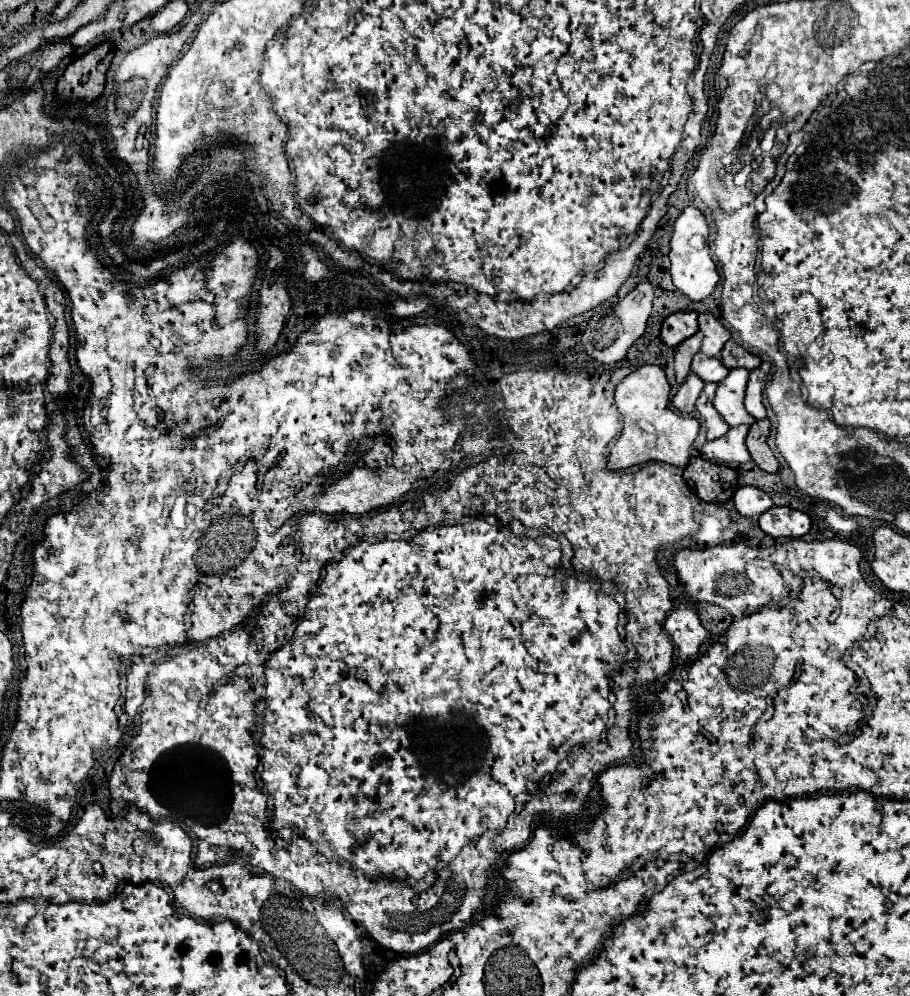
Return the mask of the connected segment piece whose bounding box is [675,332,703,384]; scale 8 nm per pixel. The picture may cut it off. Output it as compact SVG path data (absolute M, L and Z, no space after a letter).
M697 332L697 334L689 336L687 340L683 340L683 342L675 348L675 376L677 376L677 382L679 382L679 384L681 384L681 382L685 380L685 376L691 372L691 358L699 352L701 340L703 340L703 332Z

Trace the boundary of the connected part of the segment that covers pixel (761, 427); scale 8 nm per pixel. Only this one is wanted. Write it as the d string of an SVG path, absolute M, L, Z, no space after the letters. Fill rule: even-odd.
M757 420L747 434L747 448L751 452L751 458L757 462L757 466L765 472L777 472L779 462L775 458L775 454L771 452L767 438L769 438L769 430L771 430L771 422L765 420Z

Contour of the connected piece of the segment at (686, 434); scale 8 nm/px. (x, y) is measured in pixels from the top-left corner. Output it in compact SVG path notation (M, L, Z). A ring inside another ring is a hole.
M641 366L617 384L615 402L625 420L625 428L617 444L609 452L607 458L609 470L613 472L627 470L645 462L665 462L685 468L685 464L689 462L691 444L699 432L699 422L693 416L681 416L669 410L667 398L669 398L669 382L659 366ZM633 422L637 422L639 428L635 428Z

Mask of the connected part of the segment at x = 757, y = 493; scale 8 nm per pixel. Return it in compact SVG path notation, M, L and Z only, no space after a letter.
M755 486L739 488L733 496L733 502L735 502L735 508L739 510L739 514L743 514L747 518L757 518L773 506L769 494L765 494L763 490L759 490Z

